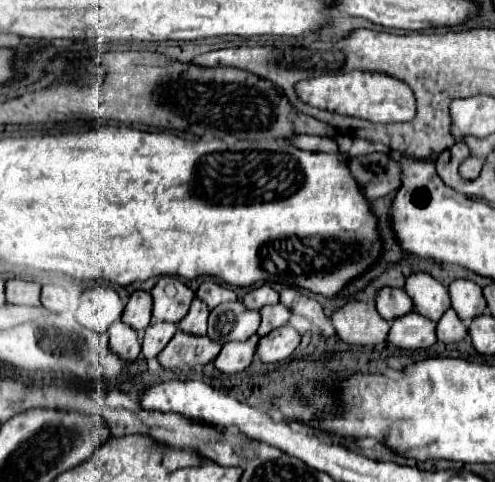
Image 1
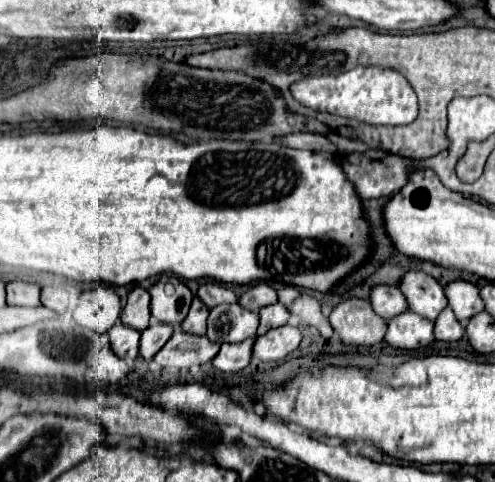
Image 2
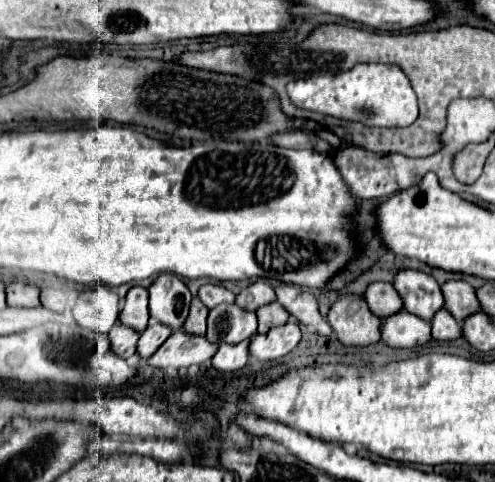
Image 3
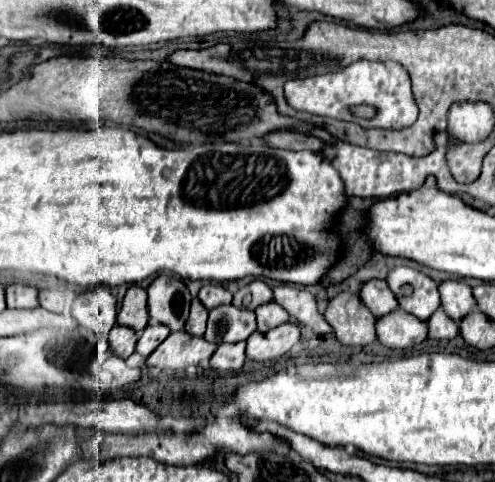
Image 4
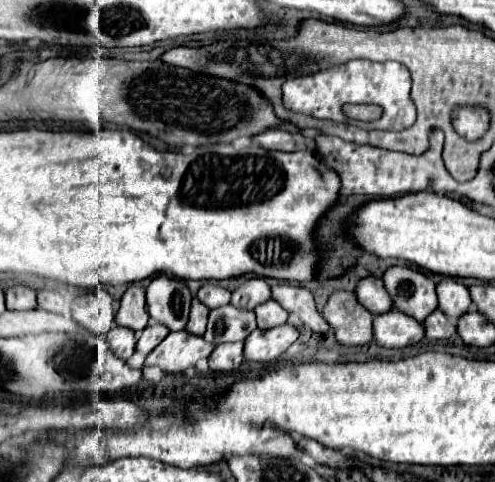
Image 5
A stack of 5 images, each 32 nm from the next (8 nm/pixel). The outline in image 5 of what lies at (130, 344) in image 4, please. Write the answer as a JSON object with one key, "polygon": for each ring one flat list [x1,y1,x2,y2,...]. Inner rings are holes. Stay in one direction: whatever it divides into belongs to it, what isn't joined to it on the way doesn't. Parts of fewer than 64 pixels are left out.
{"polygon":[[114,326,108,336,106,336,108,346,112,348,112,352,116,352,118,358,128,360,136,348,136,332,132,332,130,328,122,328,122,326]]}

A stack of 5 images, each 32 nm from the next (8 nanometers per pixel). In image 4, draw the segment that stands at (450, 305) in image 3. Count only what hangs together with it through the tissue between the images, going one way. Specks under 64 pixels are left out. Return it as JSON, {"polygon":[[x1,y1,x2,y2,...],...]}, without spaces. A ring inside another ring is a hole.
{"polygon":[[458,280,442,282,440,296,442,296,444,312,450,318,454,318,454,322,460,322,464,316,468,316,476,308,472,288,466,282,458,282]]}

